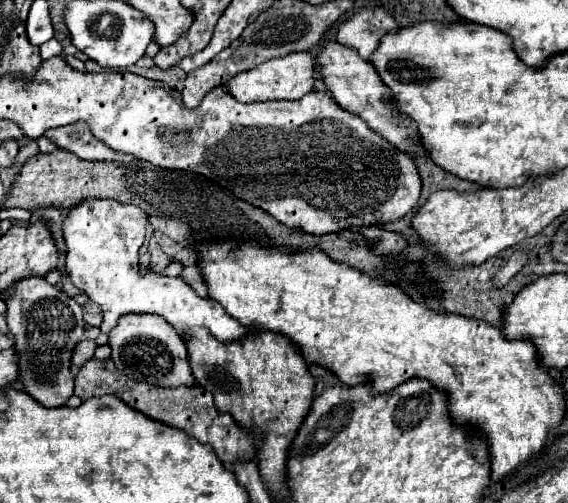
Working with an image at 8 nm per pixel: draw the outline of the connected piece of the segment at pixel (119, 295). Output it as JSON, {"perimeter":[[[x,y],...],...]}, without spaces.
{"perimeter":[[[85,198],[71,208],[63,220],[63,238],[67,246],[65,268],[71,282],[103,308],[99,330],[109,334],[123,314],[151,312],[163,316],[179,332],[193,326],[205,326],[221,342],[241,340],[247,330],[237,324],[221,304],[199,298],[179,276],[167,278],[155,270],[147,270],[145,276],[139,274],[139,250],[145,239],[146,226],[147,214],[141,208],[103,198]]]}

